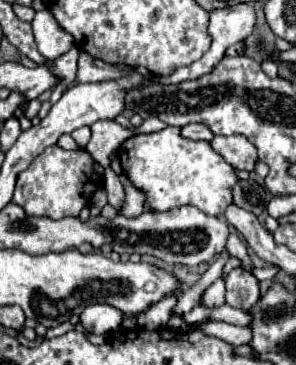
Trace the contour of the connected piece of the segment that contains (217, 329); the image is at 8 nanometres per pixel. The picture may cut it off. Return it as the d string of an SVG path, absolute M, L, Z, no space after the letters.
M213 321L213 323L205 323L203 325L203 333L207 335L215 335L235 347L239 345L245 345L245 343L251 343L251 331L245 329L245 327L235 327L235 325L229 325L229 323L223 323L223 321Z

